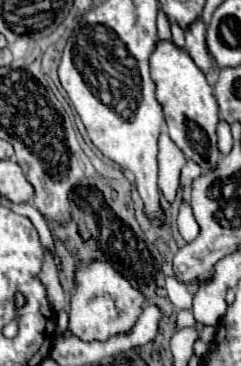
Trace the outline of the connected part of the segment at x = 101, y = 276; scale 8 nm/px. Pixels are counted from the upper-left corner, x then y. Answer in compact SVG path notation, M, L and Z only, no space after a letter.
M93 262L75 270L77 292L71 296L69 330L85 342L107 340L113 334L129 330L141 314L143 294L131 286L131 282L113 268L109 262Z

